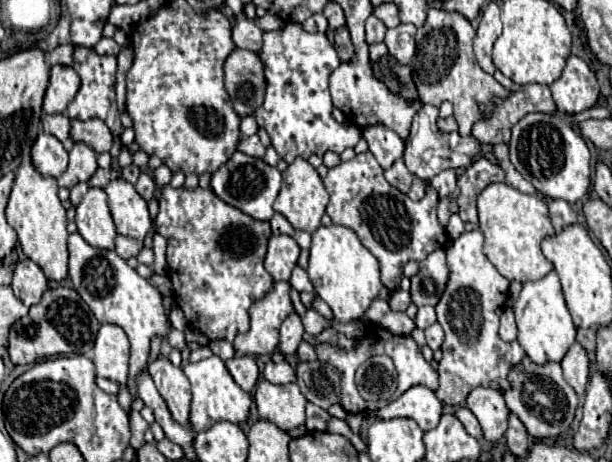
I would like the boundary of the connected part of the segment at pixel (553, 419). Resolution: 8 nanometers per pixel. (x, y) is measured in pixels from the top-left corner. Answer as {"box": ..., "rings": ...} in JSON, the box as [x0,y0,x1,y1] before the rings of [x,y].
{"box":[505,356,579,440],"rings":[[[525,356],[507,376],[509,390],[505,390],[505,402],[511,412],[519,416],[519,420],[525,424],[527,432],[537,440],[557,440],[561,438],[575,416],[575,408],[579,404],[579,396],[575,390],[563,380],[561,366],[557,362],[547,364],[535,364],[529,356]]]}

